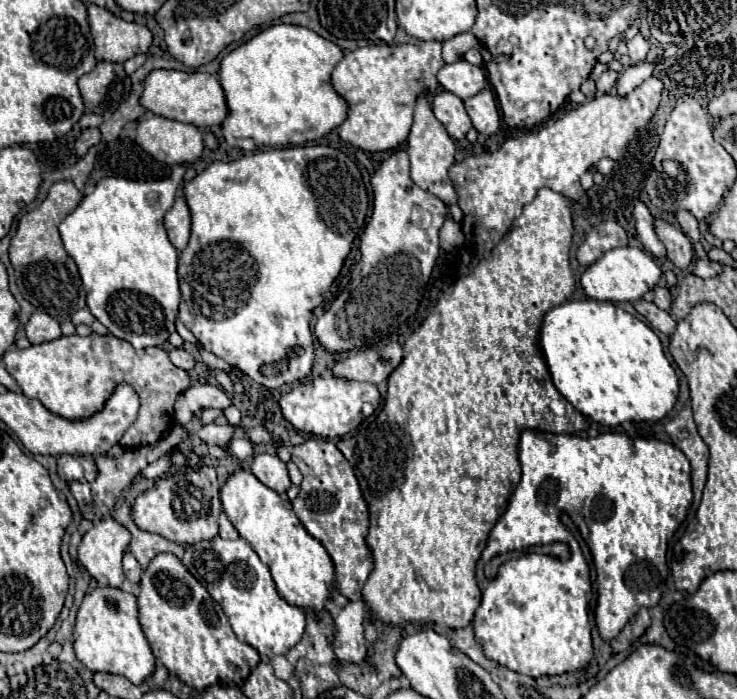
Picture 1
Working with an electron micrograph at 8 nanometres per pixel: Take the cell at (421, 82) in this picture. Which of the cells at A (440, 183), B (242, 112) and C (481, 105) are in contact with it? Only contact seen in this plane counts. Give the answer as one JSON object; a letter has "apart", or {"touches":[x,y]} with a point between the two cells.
{"A":{"touches":[413,115]},"B":{"touches":[338,93]},"C":"apart"}

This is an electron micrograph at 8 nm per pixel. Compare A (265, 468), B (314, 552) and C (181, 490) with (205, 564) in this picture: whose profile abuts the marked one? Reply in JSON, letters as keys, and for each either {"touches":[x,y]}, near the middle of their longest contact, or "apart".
{"A":"apart","B":{"touches":[270,574]},"C":{"touches":[202,540]}}

